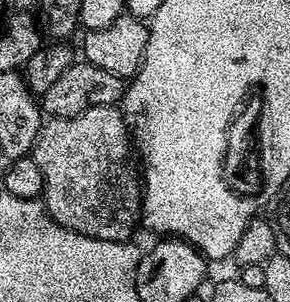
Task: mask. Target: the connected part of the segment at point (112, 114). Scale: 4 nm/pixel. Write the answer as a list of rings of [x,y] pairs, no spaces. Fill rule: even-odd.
[[[100,106],[99,108],[87,108],[87,112],[79,112],[74,118],[49,118],[42,125],[37,134],[37,139],[31,151],[31,157],[35,164],[39,164],[39,172],[43,172],[43,201],[45,211],[59,224],[79,232],[83,236],[91,236],[95,240],[111,240],[112,242],[127,242],[134,237],[133,229],[139,226],[141,216],[141,196],[143,193],[143,182],[139,177],[139,170],[136,165],[125,162],[131,154],[131,135],[129,127],[125,125],[125,115],[117,106]]]

